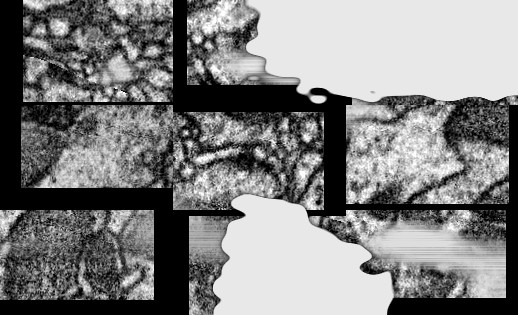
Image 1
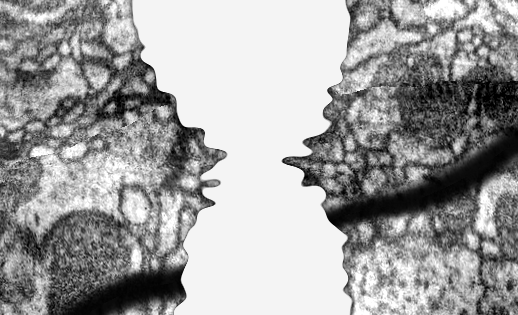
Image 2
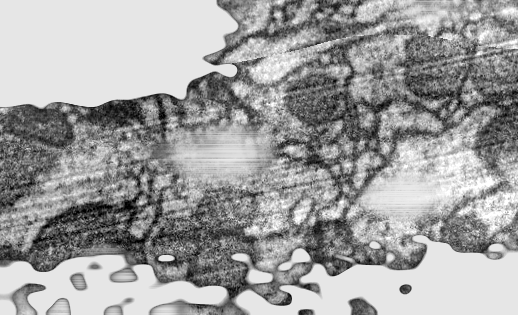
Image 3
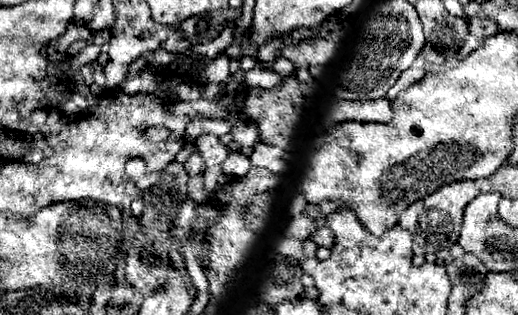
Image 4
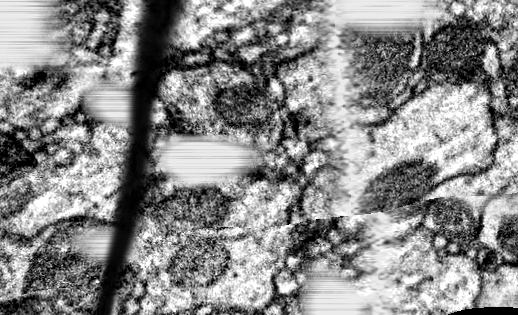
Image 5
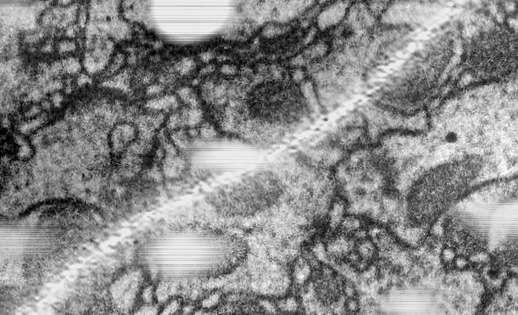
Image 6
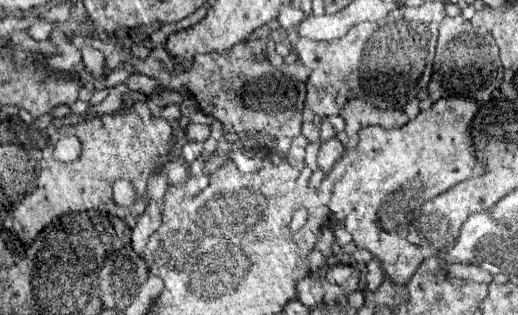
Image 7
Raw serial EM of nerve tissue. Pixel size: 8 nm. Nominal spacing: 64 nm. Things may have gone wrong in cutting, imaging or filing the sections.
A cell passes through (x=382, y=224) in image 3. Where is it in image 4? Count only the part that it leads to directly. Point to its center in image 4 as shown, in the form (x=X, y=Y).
(x=456, y=130)

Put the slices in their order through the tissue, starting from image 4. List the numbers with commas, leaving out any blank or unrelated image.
4, 6, 5, 2, 7, 1, 3

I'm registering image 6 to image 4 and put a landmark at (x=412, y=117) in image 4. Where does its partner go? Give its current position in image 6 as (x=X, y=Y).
(x=450, y=126)

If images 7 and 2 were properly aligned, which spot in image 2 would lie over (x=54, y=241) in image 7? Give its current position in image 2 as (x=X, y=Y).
(x=65, y=257)

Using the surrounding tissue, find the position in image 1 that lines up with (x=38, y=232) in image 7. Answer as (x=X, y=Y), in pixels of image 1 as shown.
(x=18, y=216)

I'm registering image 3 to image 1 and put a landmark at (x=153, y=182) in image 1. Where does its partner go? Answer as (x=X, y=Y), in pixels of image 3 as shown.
(x=140, y=196)

